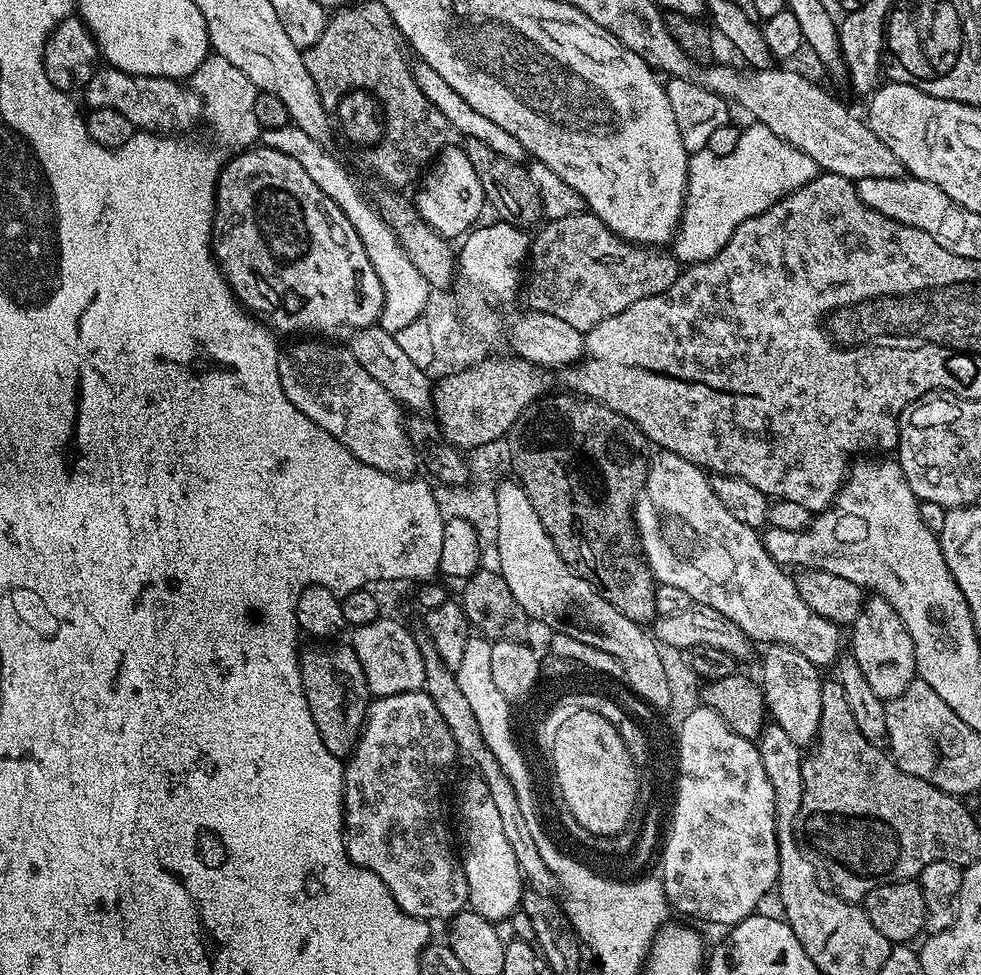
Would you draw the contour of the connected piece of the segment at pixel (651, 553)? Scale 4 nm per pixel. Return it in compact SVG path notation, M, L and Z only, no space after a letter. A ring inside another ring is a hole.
M657 451L651 457L644 487L637 491L634 519L640 551L657 585L678 586L678 590L686 590L686 594L695 603L710 606L718 610L718 614L730 618L734 626L748 635L749 641L761 640L761 645L764 646L790 646L821 670L827 669L827 664L832 666L839 661L842 655L841 625L814 614L814 610L806 606L802 594L798 594L795 579L781 565L776 564L764 549L761 533L738 522L718 500L705 469L673 452Z

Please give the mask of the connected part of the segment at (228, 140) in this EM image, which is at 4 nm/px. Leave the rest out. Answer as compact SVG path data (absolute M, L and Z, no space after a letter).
M210 54L194 70L190 77L190 87L193 92L198 93L200 101L204 104L203 119L212 120L212 128L216 131L216 140L225 144L231 150L247 150L261 139L262 129L258 118L254 114L254 102L258 89L238 66L226 62L226 58Z

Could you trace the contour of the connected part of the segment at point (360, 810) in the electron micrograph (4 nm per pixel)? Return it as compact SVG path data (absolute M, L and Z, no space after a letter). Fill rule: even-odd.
M421 690L375 697L369 703L360 741L344 764L344 845L348 857L378 874L406 914L429 922L451 921L468 904L464 866L457 849L452 849L454 836L448 833L444 817L444 783L456 764L456 756L458 749L450 726L446 726L427 692Z

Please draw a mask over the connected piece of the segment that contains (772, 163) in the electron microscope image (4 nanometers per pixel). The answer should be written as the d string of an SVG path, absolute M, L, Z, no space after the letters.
M755 122L749 123L749 128L746 127L741 131L740 137L738 138L738 146L734 146L734 150L730 154L726 154L725 156L719 156L718 154L714 154L713 152L709 152L707 150L703 152L693 152L689 155L688 158L688 189L686 190L686 194L684 195L684 209L682 210L682 214L680 215L680 227L677 228L676 234L674 237L674 255L679 261L681 265L687 266L689 264L697 264L698 262L706 262L710 258L714 258L714 254L718 254L718 250L722 250L722 246L726 246L726 242L730 242L730 234L734 234L734 230L738 230L738 226L742 226L742 222L746 222L746 218L754 218L758 214L762 214L766 209L770 206L774 206L774 202L778 202L783 198L786 194L790 194L794 190L798 190L802 186L806 186L806 182L810 182L813 180L815 176L818 175L818 169L816 167L816 163L814 162L814 158L810 158L810 154L802 154L802 150L798 150L794 146L790 146L790 142L786 142L782 138L778 138L778 134L774 134L774 130L770 130L766 127L765 124L757 124Z

